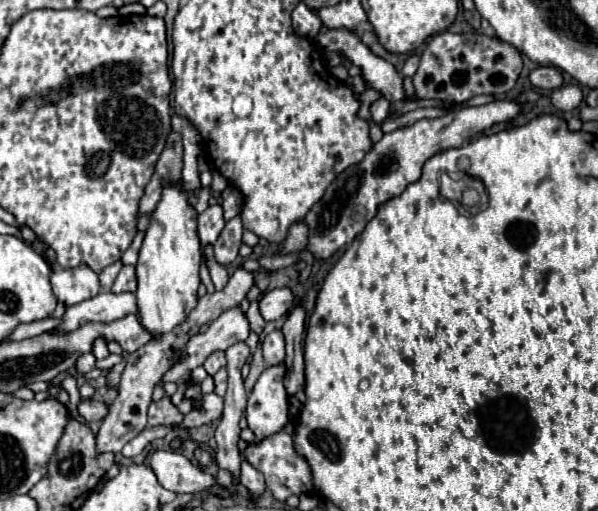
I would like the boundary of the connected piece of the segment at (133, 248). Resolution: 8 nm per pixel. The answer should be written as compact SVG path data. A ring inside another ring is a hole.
M138 232L133 239L130 247L124 252L121 257L123 265L136 265L138 261L138 253L141 248L145 232Z

